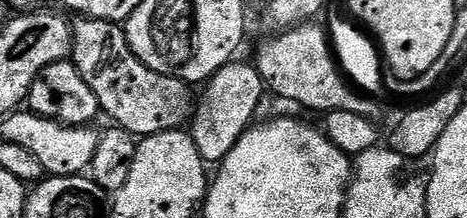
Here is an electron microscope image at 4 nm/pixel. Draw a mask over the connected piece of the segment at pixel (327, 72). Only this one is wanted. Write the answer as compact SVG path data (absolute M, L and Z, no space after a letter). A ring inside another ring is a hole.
M318 23L295 25L277 34L271 45L266 45L258 53L256 66L265 88L287 103L295 101L306 109L319 109L322 115L332 111L352 111L352 115L377 118L378 105L366 95L353 93L346 86L347 78L340 72L332 52L331 42Z

